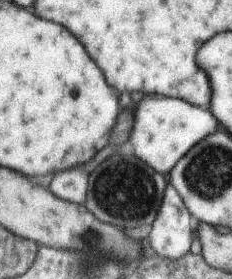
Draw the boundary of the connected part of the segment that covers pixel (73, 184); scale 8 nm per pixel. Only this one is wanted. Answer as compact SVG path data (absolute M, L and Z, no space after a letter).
M83 168L59 172L53 176L48 189L61 200L84 204L88 191L87 172Z

